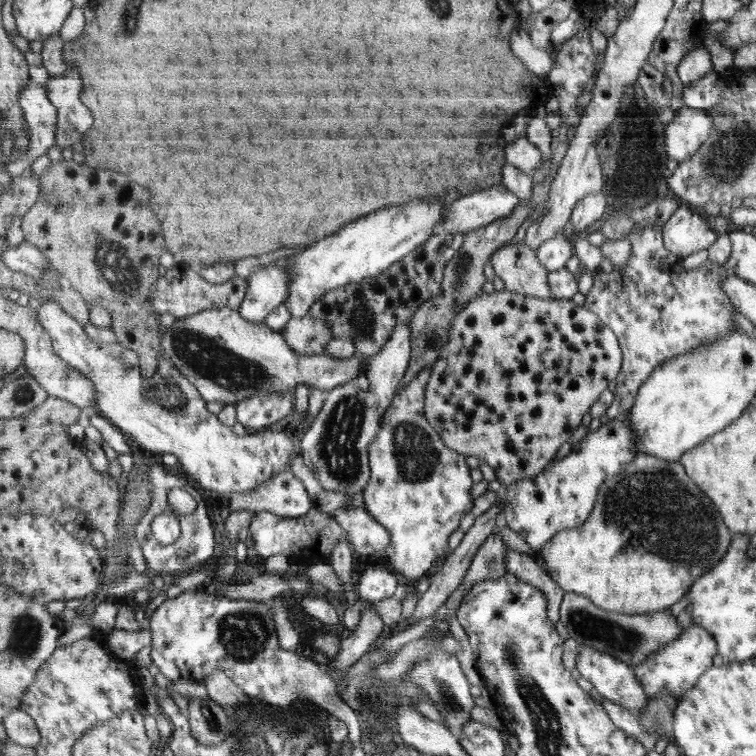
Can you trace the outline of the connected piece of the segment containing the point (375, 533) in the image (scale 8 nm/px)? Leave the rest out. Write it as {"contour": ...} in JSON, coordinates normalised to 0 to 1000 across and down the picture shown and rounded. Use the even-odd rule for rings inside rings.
{"contour":[[[481,669],[470,673],[448,671],[443,676],[443,685],[460,704],[460,717],[471,733],[503,734],[509,731],[519,718],[515,701],[491,683]]]}

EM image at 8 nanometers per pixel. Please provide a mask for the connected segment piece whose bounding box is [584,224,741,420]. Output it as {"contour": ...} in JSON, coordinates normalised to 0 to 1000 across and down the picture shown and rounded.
{"contour":[[[841,296],[837,306],[835,306],[835,311],[832,311],[829,315],[835,317],[835,323],[837,323],[837,333],[835,343],[832,343],[832,348],[829,348],[827,353],[812,353],[808,361],[800,361],[798,358],[788,360],[786,365],[786,374],[783,381],[774,390],[772,401],[774,406],[782,410],[782,413],[786,413],[790,418],[792,418],[792,421],[796,422],[798,426],[803,427],[812,437],[825,466],[823,488],[812,507],[812,530],[810,538],[803,544],[800,556],[829,552],[841,533],[848,509],[861,497],[861,495],[865,493],[865,489],[872,487],[874,483],[892,476],[893,472],[901,472],[906,467],[922,463],[925,458],[933,458],[933,455],[946,455],[948,450],[954,450],[954,447],[959,447],[959,444],[970,442],[972,435],[980,437],[978,434],[971,434],[970,425],[967,425],[970,423],[970,411],[972,410],[978,413],[978,410],[960,390],[960,385],[955,382],[958,380],[955,378],[955,373],[962,372],[962,368],[966,366],[967,357],[964,357],[962,352],[948,352],[948,349],[943,349],[940,344],[934,344],[927,352],[919,356],[909,357],[909,354],[903,352],[903,343],[901,343],[901,339],[893,336],[881,327],[878,300],[874,300],[874,298],[856,298],[856,300],[853,300],[851,298]]]}

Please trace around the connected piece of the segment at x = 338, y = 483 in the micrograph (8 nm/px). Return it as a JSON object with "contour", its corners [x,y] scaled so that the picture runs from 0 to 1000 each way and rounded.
{"contour":[[[542,423],[522,435],[505,466],[484,476],[484,488],[460,507],[430,520],[430,530],[399,577],[398,603],[423,642],[463,657],[488,642],[492,619],[488,589],[500,578],[511,542],[528,520],[528,509],[541,487],[548,450]]]}

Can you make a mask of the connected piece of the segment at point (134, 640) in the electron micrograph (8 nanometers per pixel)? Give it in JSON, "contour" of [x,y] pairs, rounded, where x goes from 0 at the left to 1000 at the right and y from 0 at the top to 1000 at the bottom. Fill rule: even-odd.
{"contour":[[[192,825],[192,833],[171,835],[151,831],[139,840],[136,860],[144,866],[155,868],[157,872],[169,873],[176,870],[184,860],[192,854],[201,854],[202,837],[200,829]]]}

